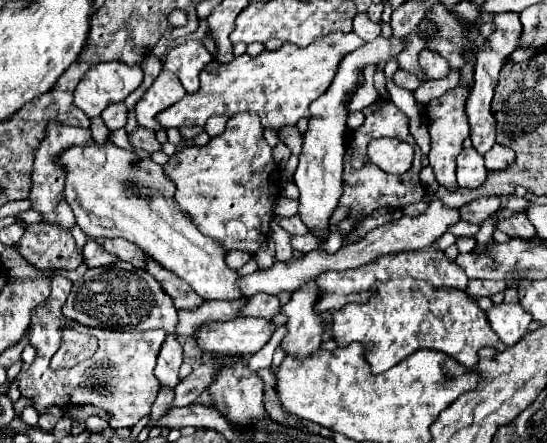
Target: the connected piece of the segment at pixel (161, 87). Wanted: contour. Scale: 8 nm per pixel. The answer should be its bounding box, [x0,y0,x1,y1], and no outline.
[135,70,185,130]

